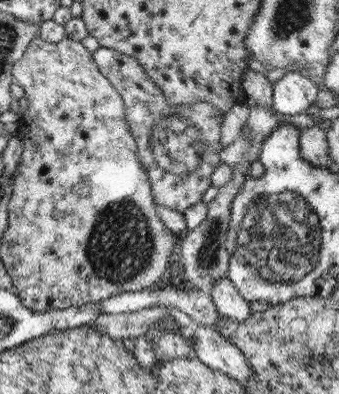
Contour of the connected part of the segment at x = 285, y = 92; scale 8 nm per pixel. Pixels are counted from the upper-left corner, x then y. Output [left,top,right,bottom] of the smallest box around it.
[272,71,318,115]

